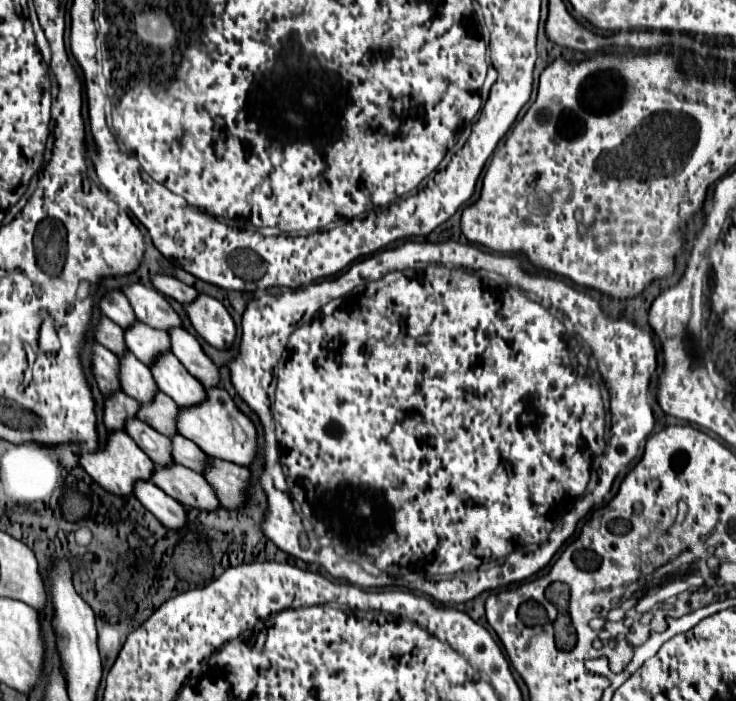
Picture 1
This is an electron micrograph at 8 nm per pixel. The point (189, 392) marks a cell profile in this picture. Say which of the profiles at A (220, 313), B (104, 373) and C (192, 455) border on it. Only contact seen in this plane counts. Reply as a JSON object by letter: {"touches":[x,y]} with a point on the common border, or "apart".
{"A":"apart","B":"apart","C":"apart"}

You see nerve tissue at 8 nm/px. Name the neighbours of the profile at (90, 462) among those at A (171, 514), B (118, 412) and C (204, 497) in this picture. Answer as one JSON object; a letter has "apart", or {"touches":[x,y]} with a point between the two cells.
{"A":{"touches":[136,482]},"B":{"touches":[116,430]},"C":{"touches":[152,473]}}

